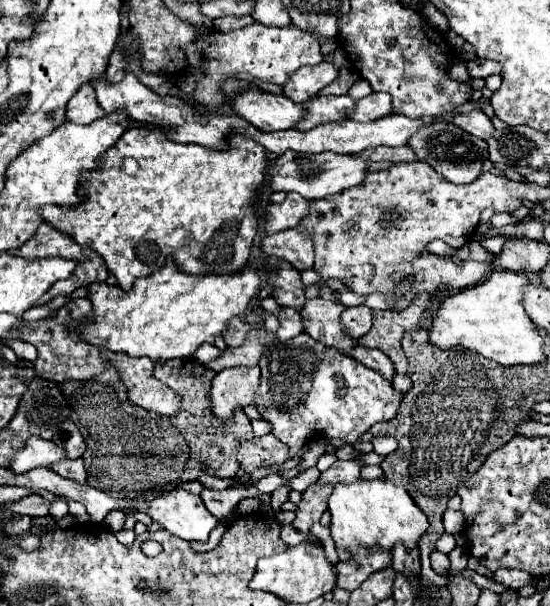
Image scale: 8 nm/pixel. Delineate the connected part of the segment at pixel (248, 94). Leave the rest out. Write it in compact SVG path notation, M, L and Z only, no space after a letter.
M243 89L233 99L233 109L265 133L295 129L305 117L303 103L295 103L285 95L271 95L257 89Z

